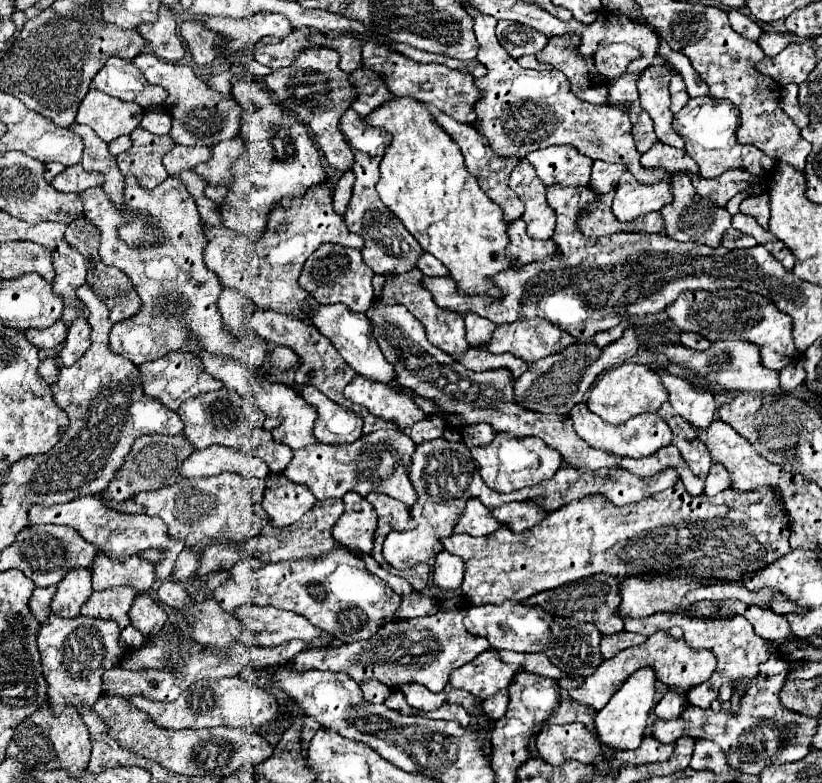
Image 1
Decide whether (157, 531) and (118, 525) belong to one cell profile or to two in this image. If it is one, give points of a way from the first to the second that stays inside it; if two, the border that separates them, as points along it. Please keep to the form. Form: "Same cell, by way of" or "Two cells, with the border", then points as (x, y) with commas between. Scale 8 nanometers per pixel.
Same cell, by way of (138, 524)

